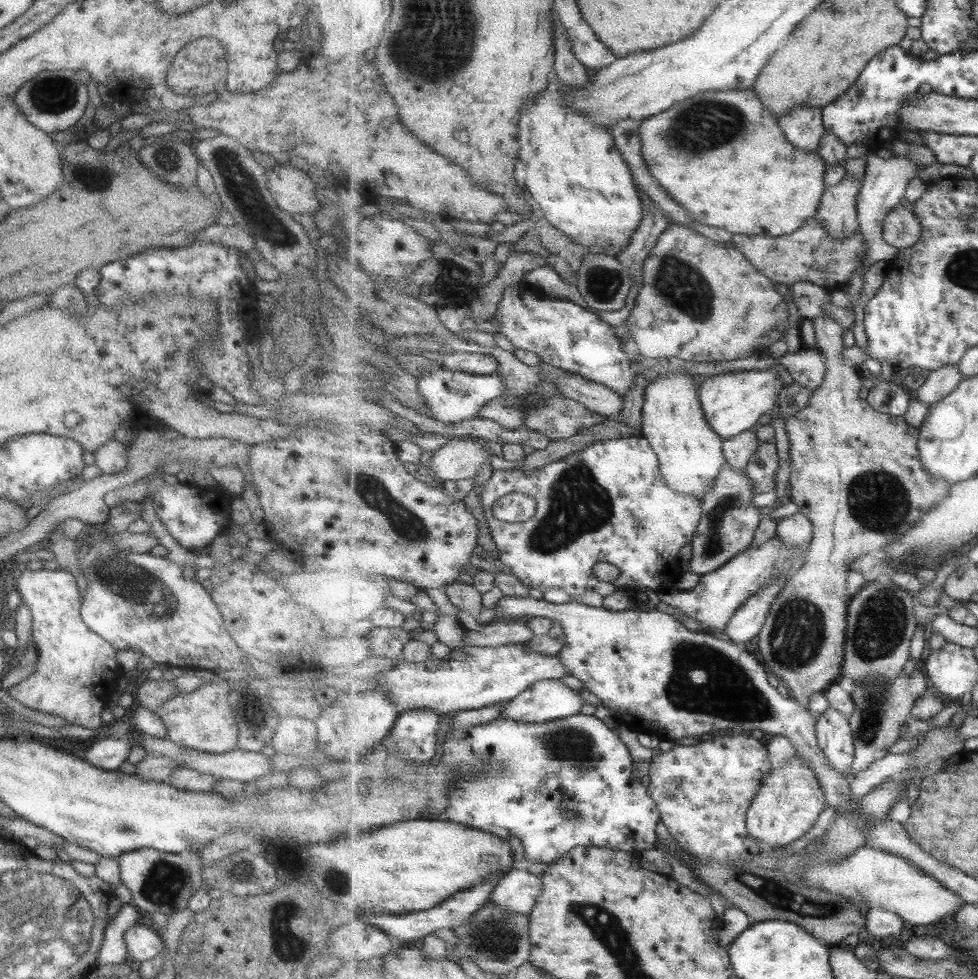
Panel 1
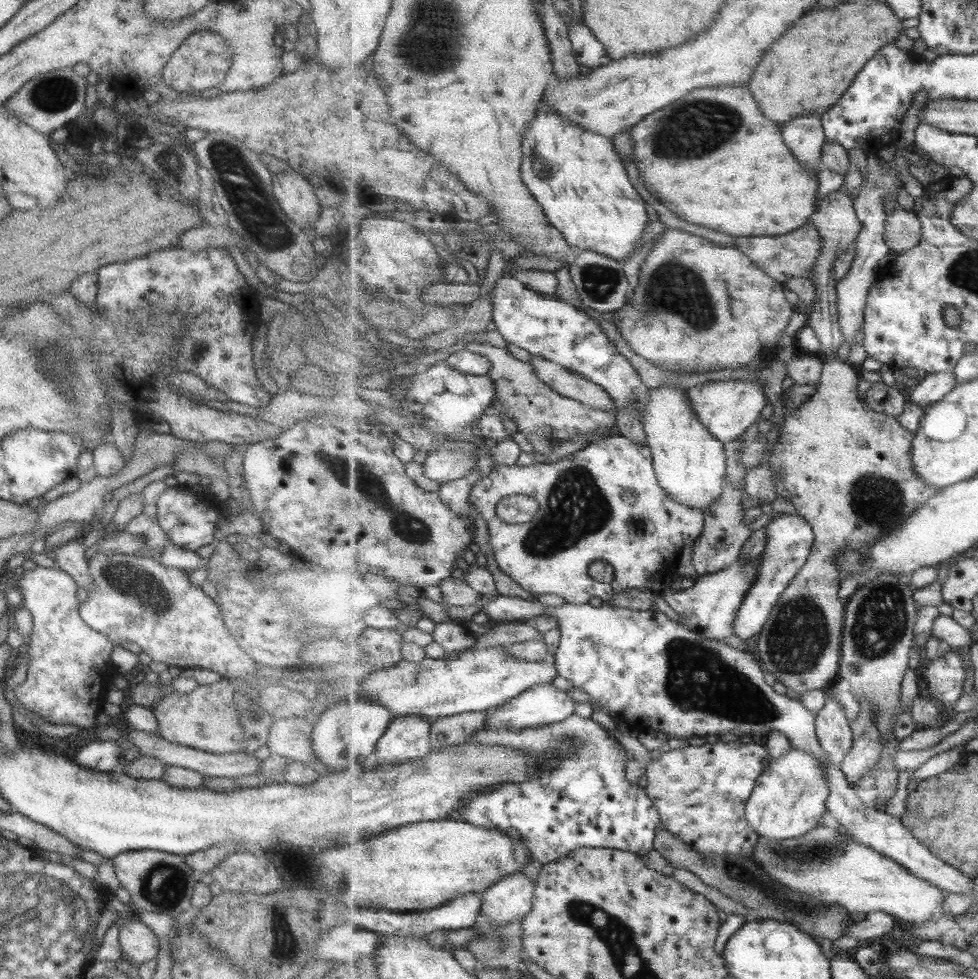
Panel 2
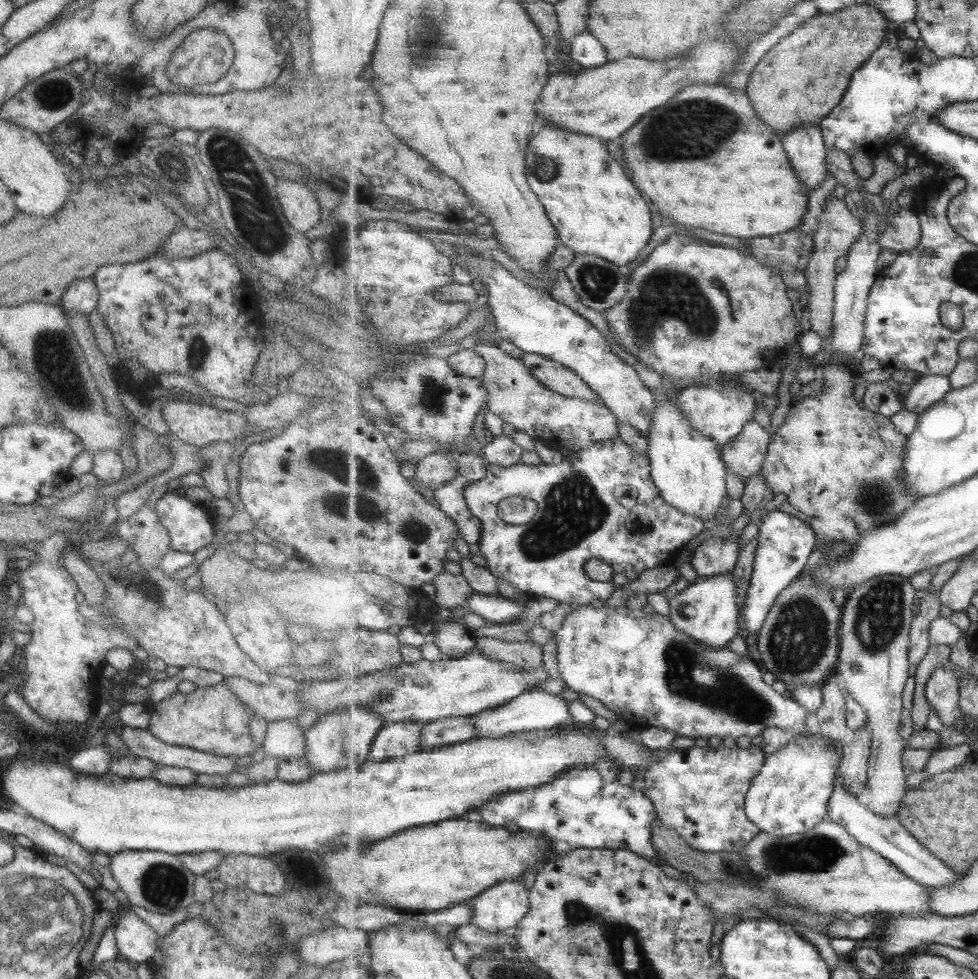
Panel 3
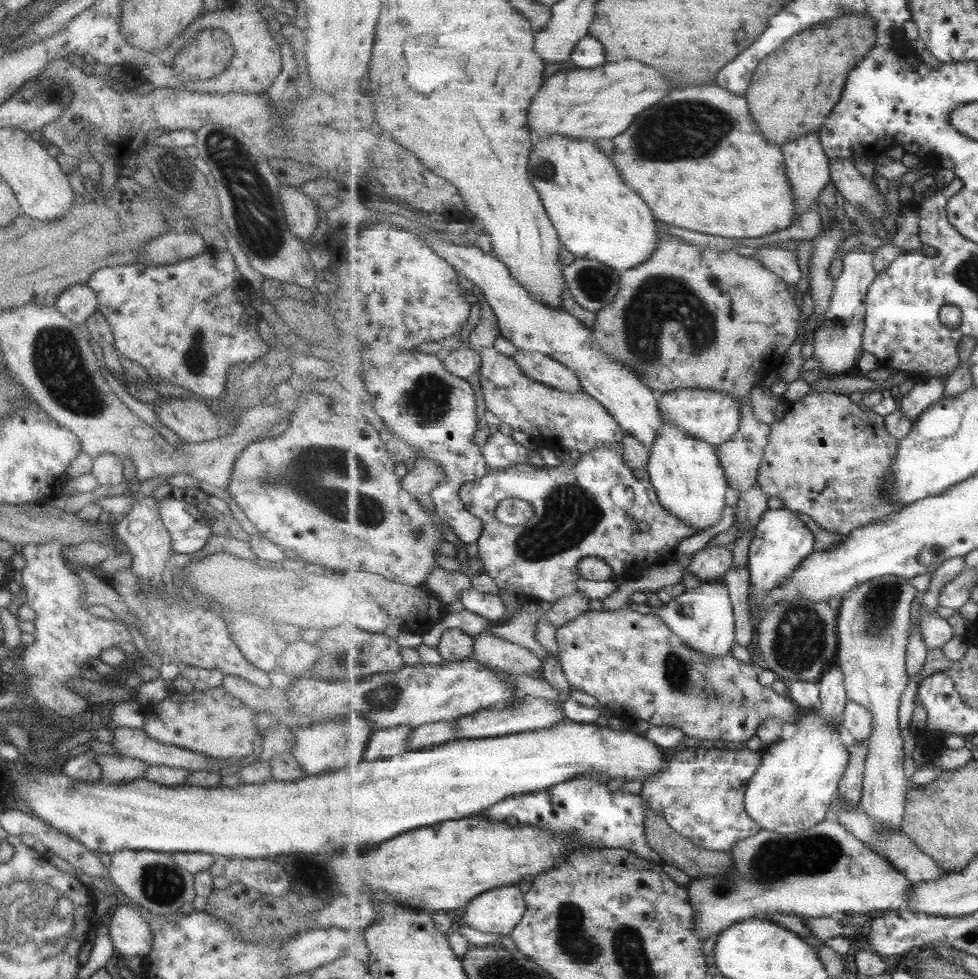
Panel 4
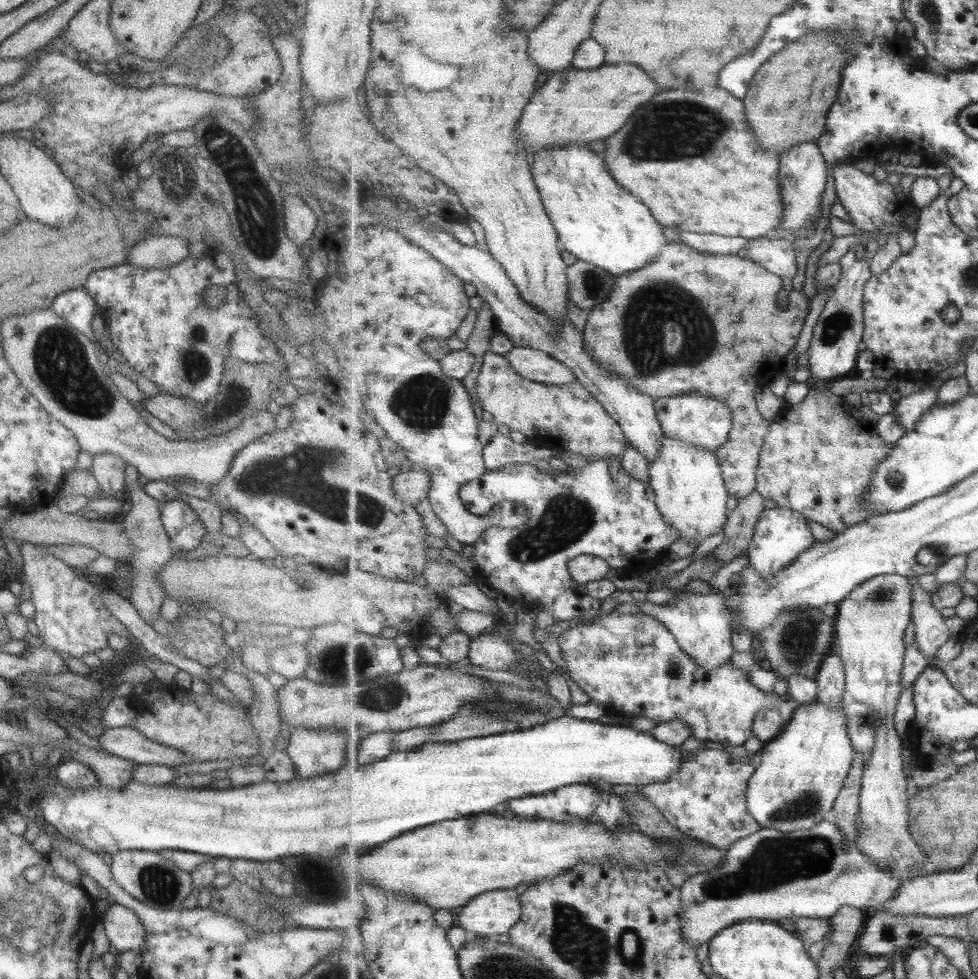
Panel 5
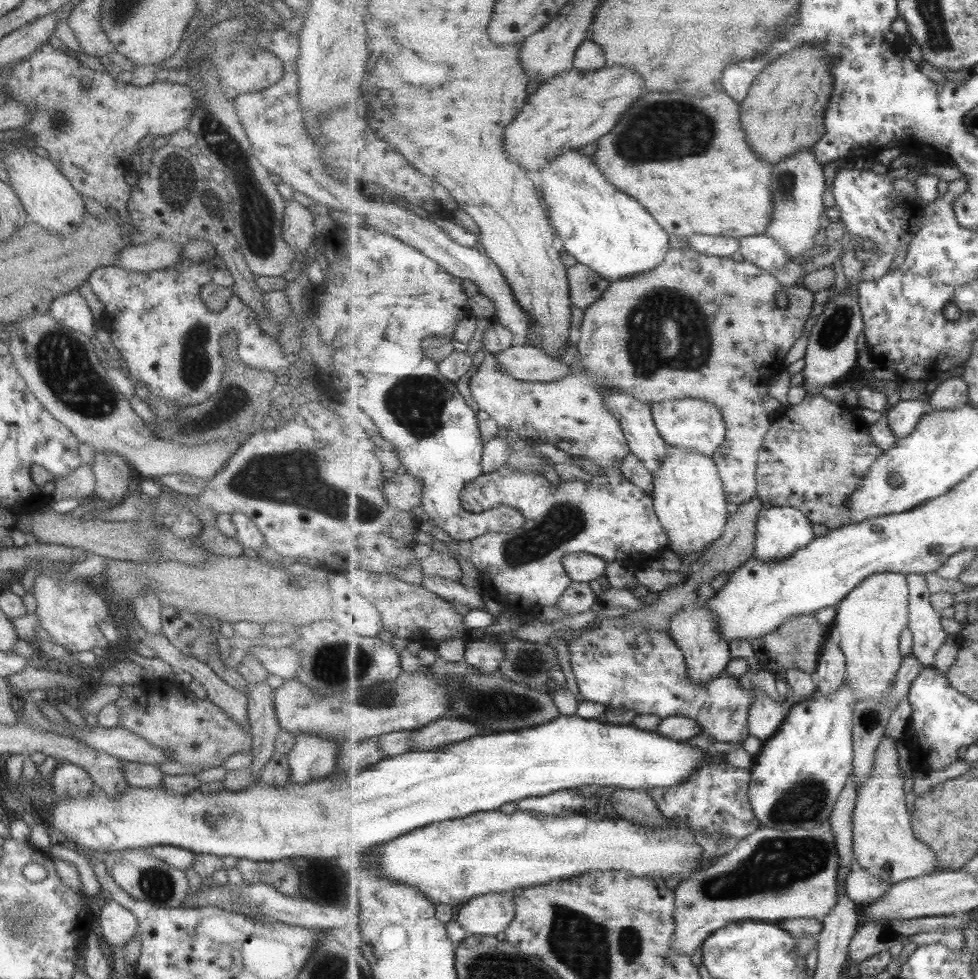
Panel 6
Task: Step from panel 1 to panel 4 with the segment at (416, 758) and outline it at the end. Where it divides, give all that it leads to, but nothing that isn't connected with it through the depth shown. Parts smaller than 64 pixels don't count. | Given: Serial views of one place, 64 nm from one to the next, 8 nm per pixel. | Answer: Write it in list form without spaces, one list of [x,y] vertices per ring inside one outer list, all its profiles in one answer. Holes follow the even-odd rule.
[[[401,725],[390,729],[374,730],[367,744],[365,762],[386,760],[410,752],[409,736],[414,728],[411,725]]]

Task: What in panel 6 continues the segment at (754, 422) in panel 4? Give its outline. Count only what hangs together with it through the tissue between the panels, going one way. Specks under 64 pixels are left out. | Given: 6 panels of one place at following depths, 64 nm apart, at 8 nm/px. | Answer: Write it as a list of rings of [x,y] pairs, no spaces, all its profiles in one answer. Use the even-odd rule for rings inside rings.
[[[691,246],[684,249],[670,247],[667,258],[653,271],[649,270],[619,281],[613,281],[611,286],[609,286],[609,290],[603,294],[603,298],[584,310],[583,322],[579,329],[580,336],[577,342],[579,355],[581,355],[579,370],[572,370],[567,378],[563,378],[563,380],[557,382],[525,382],[517,380],[515,377],[509,375],[507,371],[503,371],[497,355],[486,353],[476,373],[470,378],[469,388],[471,396],[477,402],[478,408],[487,412],[497,422],[499,428],[514,431],[520,437],[528,437],[533,442],[552,444],[563,450],[567,455],[591,459],[595,461],[595,465],[603,468],[609,468],[611,465],[621,465],[627,459],[627,456],[632,453],[621,422],[615,418],[612,412],[609,412],[605,404],[605,387],[606,389],[620,388],[623,393],[633,395],[633,397],[651,404],[664,400],[681,400],[689,397],[711,401],[711,403],[717,405],[723,411],[723,417],[725,417],[725,423],[727,423],[725,443],[719,447],[713,458],[718,465],[728,503],[742,506],[747,502],[753,501],[758,495],[757,472],[759,453],[763,452],[764,439],[767,432],[771,430],[774,419],[774,416],[767,413],[763,408],[763,398],[769,394],[769,382],[771,382],[772,376],[775,376],[777,372],[786,370],[785,358],[787,358],[789,350],[795,346],[795,342],[804,334],[805,324],[807,324],[807,320],[810,318],[809,314],[811,314],[813,302],[815,302],[813,293],[813,291],[805,288],[805,286],[798,287],[795,284],[784,289],[781,286],[781,282],[773,274],[758,268],[757,265],[751,262],[740,259],[739,256],[709,256],[704,255],[703,252],[699,252]],[[783,290],[788,304],[784,310],[783,308],[779,308],[779,304],[777,304],[777,294],[780,294]]]

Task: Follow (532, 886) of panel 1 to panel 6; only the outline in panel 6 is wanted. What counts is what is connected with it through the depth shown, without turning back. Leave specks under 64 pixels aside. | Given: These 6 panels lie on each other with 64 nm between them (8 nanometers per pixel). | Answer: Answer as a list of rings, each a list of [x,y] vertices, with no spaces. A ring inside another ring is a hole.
[[[513,893],[478,896],[462,905],[458,921],[469,935],[495,936],[504,932],[517,916]]]

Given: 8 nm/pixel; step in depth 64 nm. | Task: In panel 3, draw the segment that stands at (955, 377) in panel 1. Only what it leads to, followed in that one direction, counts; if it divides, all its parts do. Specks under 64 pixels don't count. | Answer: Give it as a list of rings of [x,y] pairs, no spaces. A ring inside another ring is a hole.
[[[949,375],[921,376],[903,396],[904,407],[921,415],[930,406],[943,400],[951,389]]]

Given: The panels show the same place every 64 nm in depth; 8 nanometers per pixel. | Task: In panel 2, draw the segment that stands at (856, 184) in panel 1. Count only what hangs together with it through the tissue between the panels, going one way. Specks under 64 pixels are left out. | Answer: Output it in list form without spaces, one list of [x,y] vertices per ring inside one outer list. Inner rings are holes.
[[[853,189],[831,192],[823,199],[821,209],[811,218],[811,222],[823,237],[823,254],[819,256],[811,276],[817,289],[817,296],[809,314],[809,325],[815,329],[823,344],[821,355],[825,358],[824,370],[815,394],[800,402],[797,409],[786,414],[780,430],[781,437],[771,450],[770,464],[774,475],[779,473],[782,476],[781,482],[784,489],[789,491],[792,497],[790,502],[796,508],[797,514],[811,524],[816,540],[805,566],[783,592],[765,628],[758,635],[757,648],[760,662],[765,670],[771,672],[776,677],[776,681],[781,682],[798,698],[809,690],[828,690],[840,676],[846,601],[839,598],[843,578],[839,567],[837,568],[837,556],[845,554],[842,552],[845,550],[865,552],[878,539],[883,539],[891,532],[899,531],[904,526],[905,520],[911,519],[919,508],[925,507],[939,492],[916,474],[913,453],[911,453],[915,433],[903,427],[897,417],[877,412],[865,400],[859,399],[861,376],[853,372],[847,360],[839,361],[837,358],[839,356],[837,350],[843,344],[843,329],[839,323],[834,265],[847,247],[856,244],[863,229],[857,209],[853,206],[855,197],[856,192]]]

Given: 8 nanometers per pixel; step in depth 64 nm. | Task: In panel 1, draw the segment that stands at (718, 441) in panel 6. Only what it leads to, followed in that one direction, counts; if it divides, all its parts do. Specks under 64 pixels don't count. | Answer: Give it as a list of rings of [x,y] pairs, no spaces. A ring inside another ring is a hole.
[[[759,370],[721,373],[707,378],[699,385],[699,399],[703,405],[703,413],[715,432],[723,439],[734,438],[758,426],[763,414],[777,406],[779,394],[793,384],[784,371]]]

